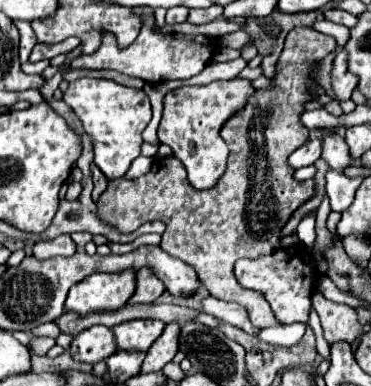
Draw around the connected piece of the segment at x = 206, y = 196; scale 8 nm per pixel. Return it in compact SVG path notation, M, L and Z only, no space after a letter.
M294 27L286 35L274 87L256 91L248 105L226 121L220 131L230 155L226 173L214 187L206 191L194 189L186 181L186 169L176 157L154 159L150 173L144 177L120 177L110 181L96 203L96 215L102 223L122 233L132 233L146 221L164 221L166 231L162 233L162 249L192 265L210 295L222 301L242 303L256 327L280 325L262 294L239 285L233 267L242 257L258 257L280 249L282 225L296 207L314 195L314 181L294 181L286 159L310 137L310 131L300 123L300 113L304 111L302 105L310 101L314 93L310 89L310 79L314 77L308 71L310 63L324 59L334 49L336 41L314 27Z

